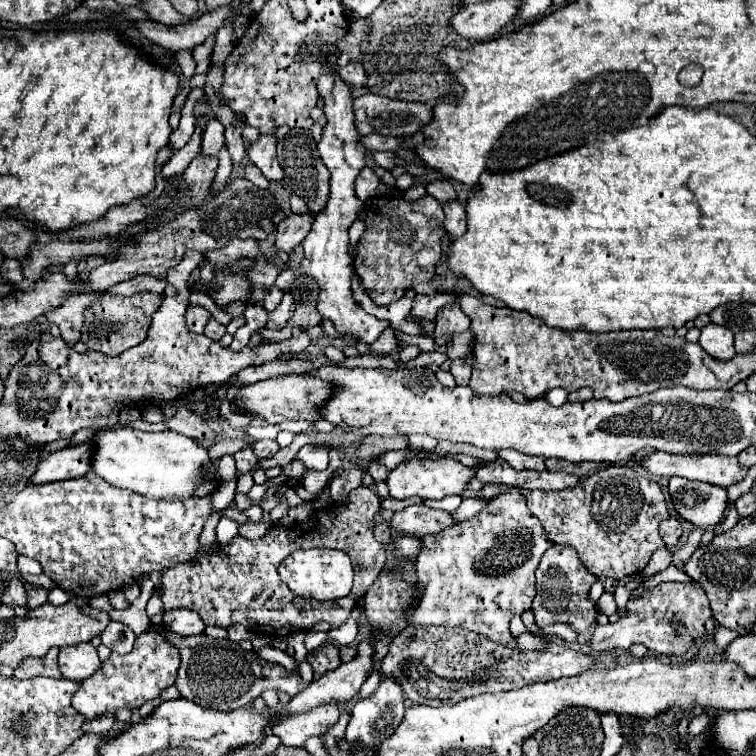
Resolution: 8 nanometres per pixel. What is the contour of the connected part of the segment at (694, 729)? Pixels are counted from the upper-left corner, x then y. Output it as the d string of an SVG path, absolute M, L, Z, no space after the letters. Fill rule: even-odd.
M712 710L694 717L688 725L688 734L697 735L705 731L712 723L712 718L714 718L714 711Z

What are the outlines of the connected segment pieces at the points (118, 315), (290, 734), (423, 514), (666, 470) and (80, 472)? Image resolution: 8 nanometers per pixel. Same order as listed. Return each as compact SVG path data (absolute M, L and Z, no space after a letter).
M100 300L96 304L98 310L84 312L84 326L82 326L82 342L88 346L88 350L104 352L110 356L118 356L120 352L136 346L146 338L146 332L152 322L152 312L156 308L136 308L130 302L124 304L124 300Z
M328 706L328 708L316 708L308 714L300 714L290 718L284 724L278 724L274 730L276 736L280 736L284 746L304 746L308 736L322 736L326 734L340 716L338 706Z
M416 504L400 512L394 512L392 522L390 522L394 532L408 534L408 536L420 536L420 538L426 534L436 534L450 524L454 524L454 520L448 512L428 508L426 504Z
M654 452L646 460L642 460L642 466L656 476L680 476L686 480L698 480L708 482L714 486L728 488L732 484L738 484L746 476L746 468L738 464L736 458L728 456L682 456L682 454L666 454L666 452Z
M88 442L52 452L38 460L30 484L48 484L64 478L80 478L88 472Z

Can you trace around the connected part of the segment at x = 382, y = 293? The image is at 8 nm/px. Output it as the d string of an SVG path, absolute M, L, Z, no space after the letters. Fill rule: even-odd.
M426 194L420 200L404 200L402 196L374 196L364 202L366 232L356 246L354 272L364 290L380 306L400 300L404 290L434 276L434 266L442 256L444 212L442 202Z

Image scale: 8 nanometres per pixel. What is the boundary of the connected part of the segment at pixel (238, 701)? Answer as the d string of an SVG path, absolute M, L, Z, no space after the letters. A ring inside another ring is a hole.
M164 630L162 636L178 648L182 660L174 686L180 690L182 698L196 702L202 708L214 708L222 712L244 706L252 708L254 700L268 688L294 696L306 686L306 682L298 674L296 680L292 680L280 664L266 662L254 650L246 652L240 648L238 642L230 642L228 638L214 640L206 634L184 638L184 636L176 636L172 630Z

